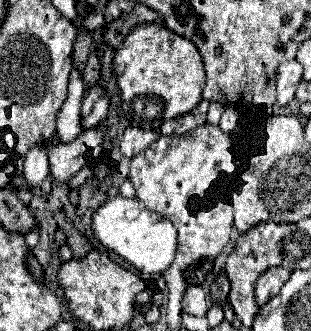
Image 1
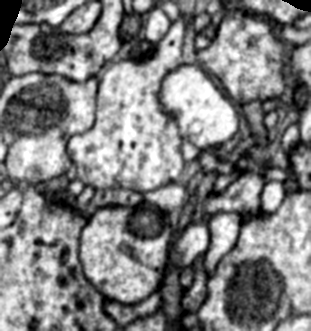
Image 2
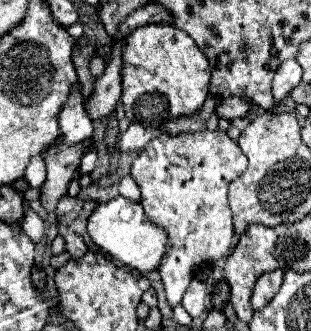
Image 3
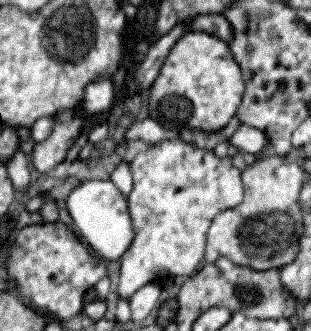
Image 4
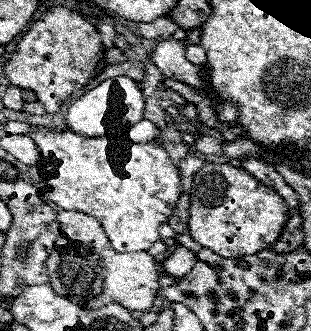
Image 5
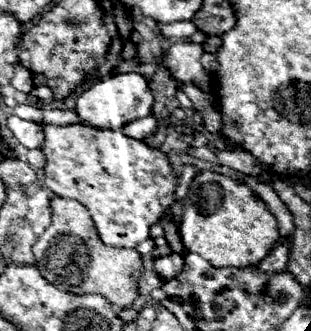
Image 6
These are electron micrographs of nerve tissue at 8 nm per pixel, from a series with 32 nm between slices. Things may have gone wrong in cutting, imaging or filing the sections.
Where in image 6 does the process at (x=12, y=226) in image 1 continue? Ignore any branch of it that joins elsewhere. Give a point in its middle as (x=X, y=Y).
(x=215, y=17)

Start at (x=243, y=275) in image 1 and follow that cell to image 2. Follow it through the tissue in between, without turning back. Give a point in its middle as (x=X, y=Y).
(x=39, y=47)

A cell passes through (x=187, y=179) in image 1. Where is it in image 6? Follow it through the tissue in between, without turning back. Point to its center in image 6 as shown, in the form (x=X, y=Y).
(x=126, y=186)

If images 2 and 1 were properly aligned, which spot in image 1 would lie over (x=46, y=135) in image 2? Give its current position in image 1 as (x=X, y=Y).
(x=269, y=164)

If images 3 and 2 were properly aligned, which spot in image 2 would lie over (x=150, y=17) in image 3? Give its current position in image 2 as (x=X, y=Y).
(x=118, y=309)

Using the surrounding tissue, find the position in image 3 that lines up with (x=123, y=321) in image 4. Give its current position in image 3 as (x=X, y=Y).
(x=183, y=322)

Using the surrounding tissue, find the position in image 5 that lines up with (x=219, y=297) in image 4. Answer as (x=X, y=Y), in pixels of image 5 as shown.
(x=22, y=223)

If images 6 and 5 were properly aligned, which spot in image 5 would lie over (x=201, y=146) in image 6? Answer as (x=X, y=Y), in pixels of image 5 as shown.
(x=198, y=140)

